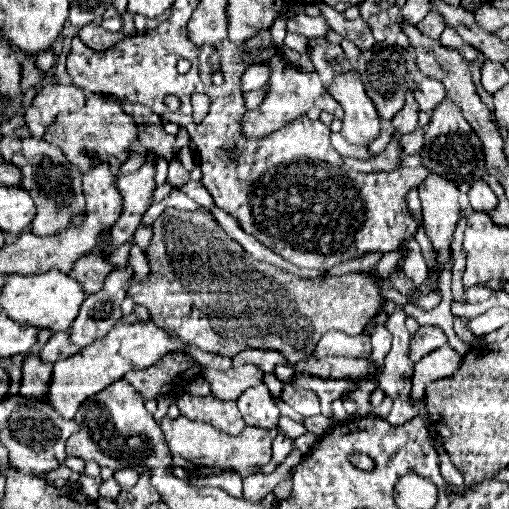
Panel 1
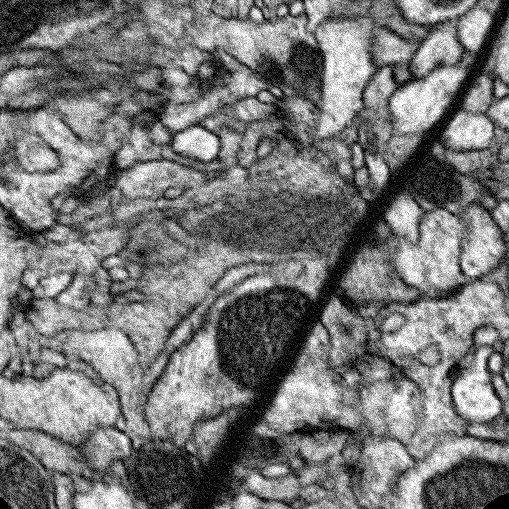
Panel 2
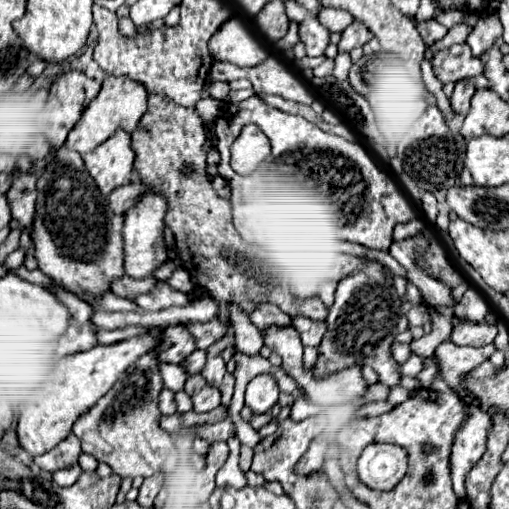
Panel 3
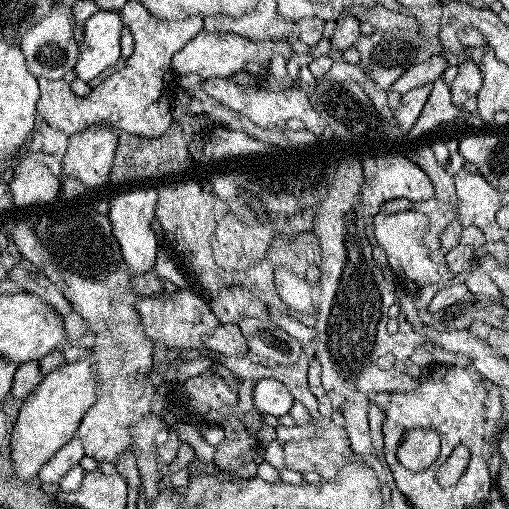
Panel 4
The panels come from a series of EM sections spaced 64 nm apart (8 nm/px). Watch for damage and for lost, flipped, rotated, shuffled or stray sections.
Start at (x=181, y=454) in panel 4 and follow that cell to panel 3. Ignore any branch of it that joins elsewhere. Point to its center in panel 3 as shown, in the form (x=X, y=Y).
(x=152, y=487)

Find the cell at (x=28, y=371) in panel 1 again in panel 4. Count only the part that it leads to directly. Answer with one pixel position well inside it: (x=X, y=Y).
(x=27, y=377)

